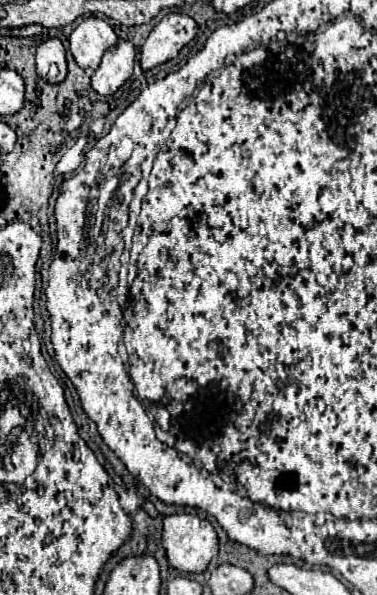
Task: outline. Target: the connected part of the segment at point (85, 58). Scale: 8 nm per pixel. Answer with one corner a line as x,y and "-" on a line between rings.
100,17
84,19
70,35
70,51
76,63
86,69
96,69
106,49
110,49
118,41
112,25

